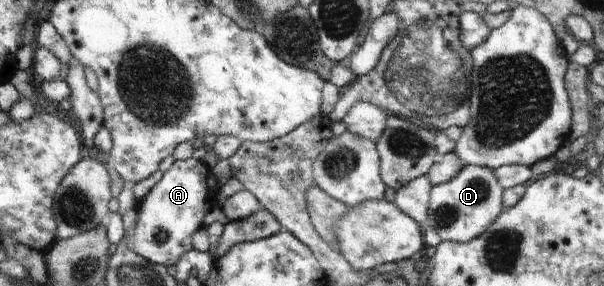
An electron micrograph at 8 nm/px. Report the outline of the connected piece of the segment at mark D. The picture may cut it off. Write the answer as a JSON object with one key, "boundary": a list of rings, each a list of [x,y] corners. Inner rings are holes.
{"boundary":[[[482,165],[464,166],[454,179],[433,185],[430,189],[428,226],[438,233],[442,241],[468,243],[482,236],[504,211],[503,195],[504,187],[500,185],[494,170]]]}

